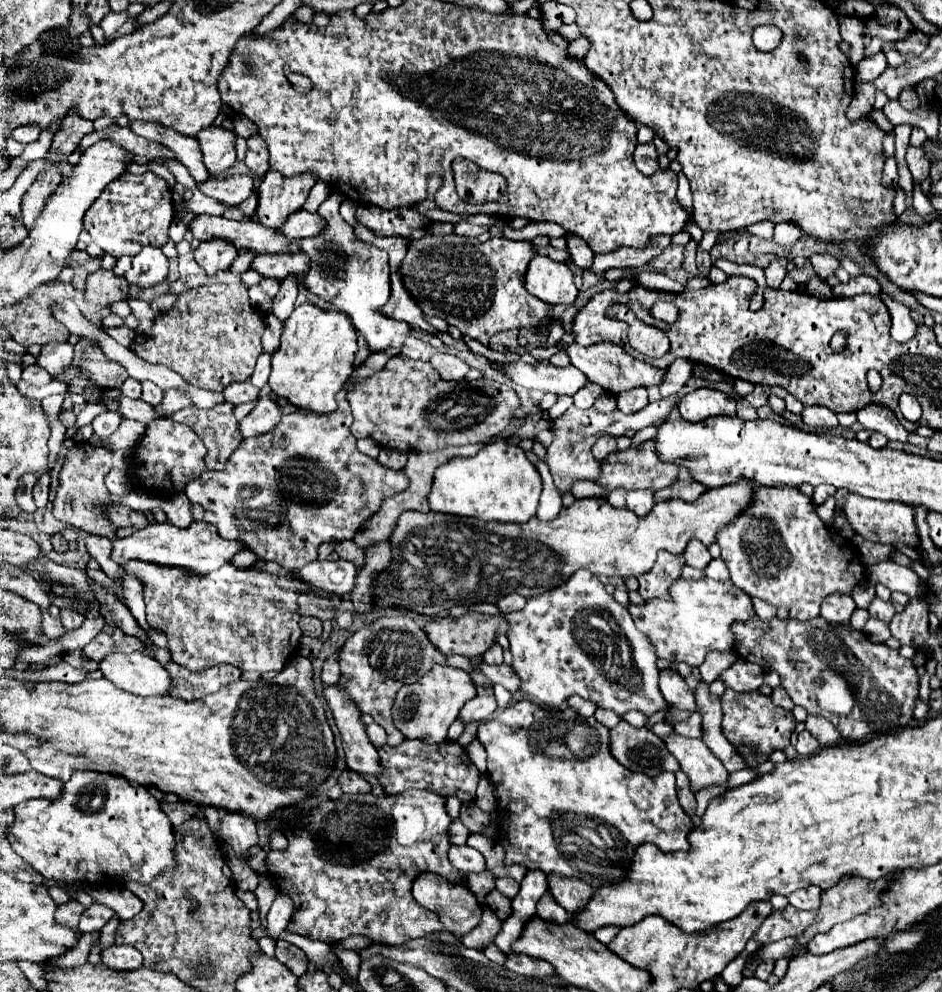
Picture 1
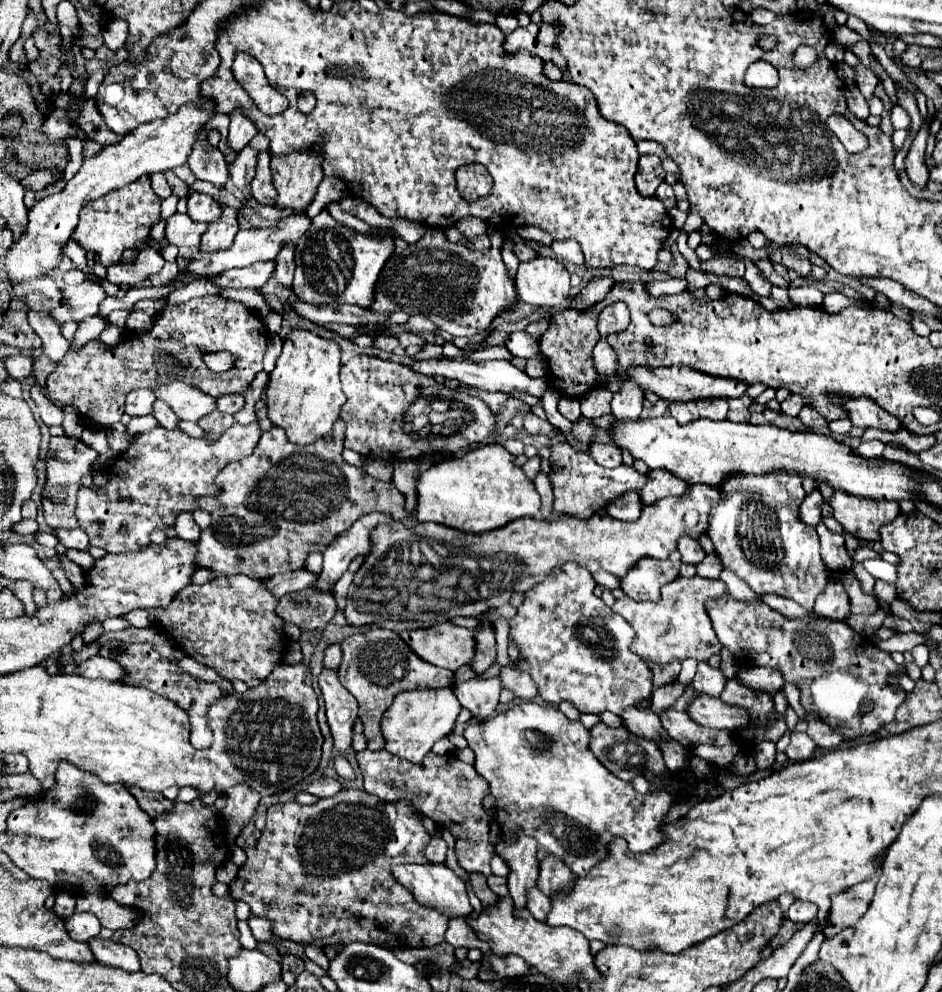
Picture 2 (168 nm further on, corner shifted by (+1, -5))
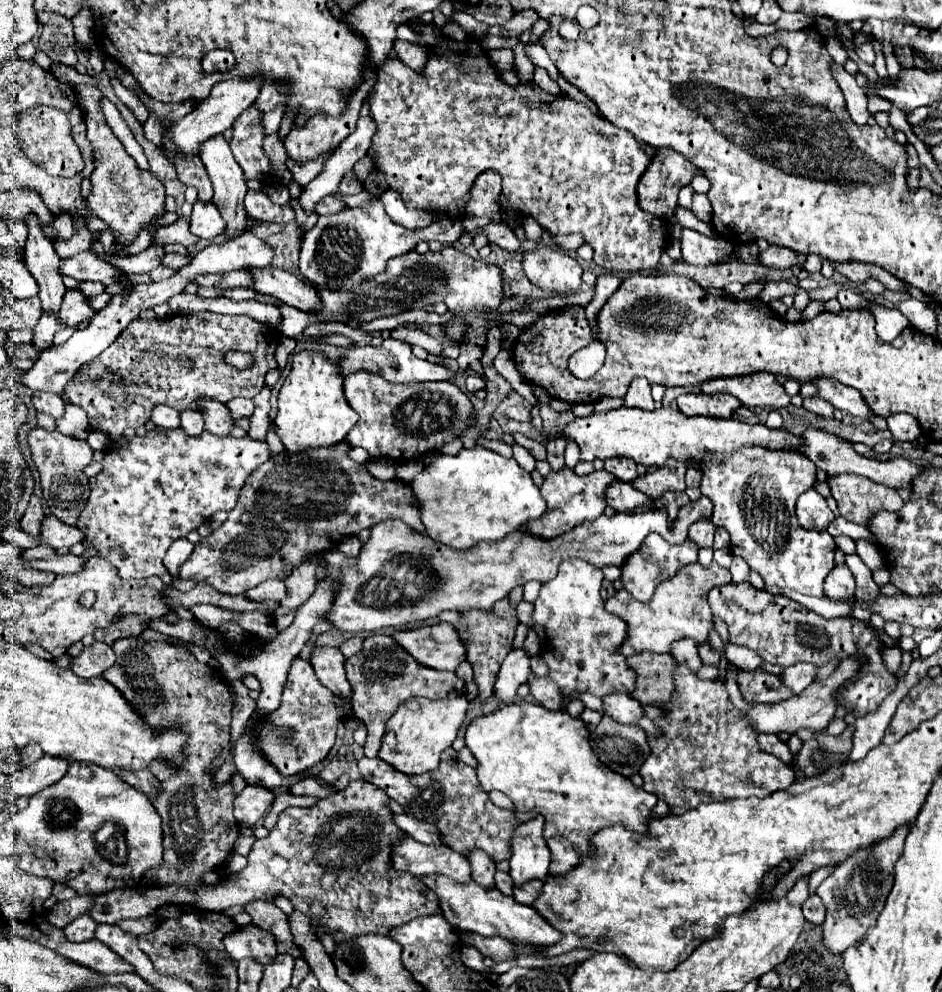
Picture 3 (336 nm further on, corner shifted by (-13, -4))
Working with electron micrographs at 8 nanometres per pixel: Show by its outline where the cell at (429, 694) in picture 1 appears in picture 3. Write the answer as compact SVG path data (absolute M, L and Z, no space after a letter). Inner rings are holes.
M412 697L404 701L404 705L400 705L400 709L388 719L378 757L388 761L394 769L408 775L420 775L438 769L440 753L454 743L458 729L466 719L466 711L468 711L466 697L438 701L430 701L426 697Z

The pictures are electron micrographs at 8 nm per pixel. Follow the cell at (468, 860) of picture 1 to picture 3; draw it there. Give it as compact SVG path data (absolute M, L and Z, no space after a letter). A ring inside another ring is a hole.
M406 813L402 815L394 815L394 823L406 831L410 837L414 837L416 841L424 843L424 845L436 845L436 847L446 847L444 841L440 841L440 833L436 833L434 825L428 825L424 821L416 821L414 817L408 817Z

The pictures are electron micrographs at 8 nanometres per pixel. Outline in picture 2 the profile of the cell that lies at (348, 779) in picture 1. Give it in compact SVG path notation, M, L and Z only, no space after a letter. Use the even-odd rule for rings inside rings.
M320 778L320 780L314 780L310 782L304 792L316 796L316 798L328 798L328 796L334 796L338 790L340 790L340 782L334 780L334 778Z

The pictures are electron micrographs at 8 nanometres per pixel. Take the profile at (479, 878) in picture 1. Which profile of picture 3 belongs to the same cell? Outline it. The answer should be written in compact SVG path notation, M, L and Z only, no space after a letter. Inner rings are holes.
M362 757L358 761L358 769L364 781L374 783L376 787L384 789L394 801L398 801L404 807L406 815L434 823L442 833L444 843L462 857L468 857L470 851L474 849L482 849L496 863L510 859L510 839L516 829L514 825L518 825L518 821L512 811L496 807L490 801L488 793L480 789L474 767L452 759L442 761L436 771L408 777L406 773L404 775L398 773L398 769L392 769L392 765L380 761L378 757L376 759Z

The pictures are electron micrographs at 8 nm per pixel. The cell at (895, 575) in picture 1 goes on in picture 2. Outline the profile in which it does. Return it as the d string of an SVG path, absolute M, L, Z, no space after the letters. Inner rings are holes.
M880 558L874 560L864 560L862 566L874 576L874 578L882 578L886 582L896 582L896 566L890 562L884 562Z

